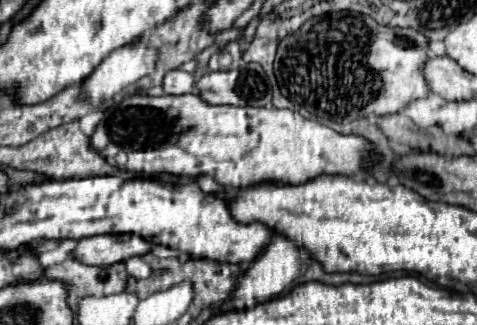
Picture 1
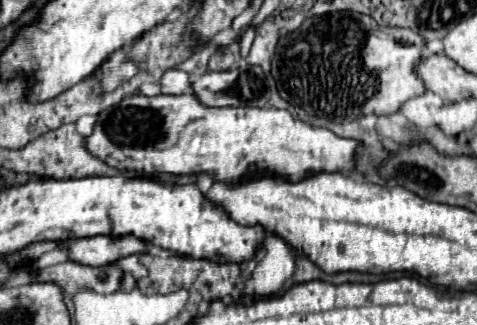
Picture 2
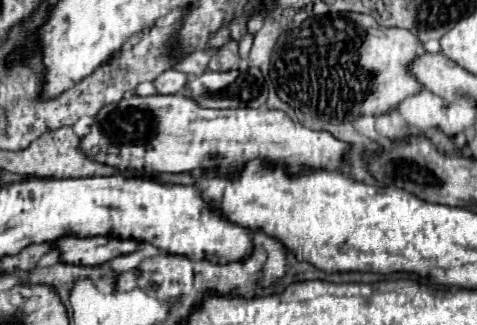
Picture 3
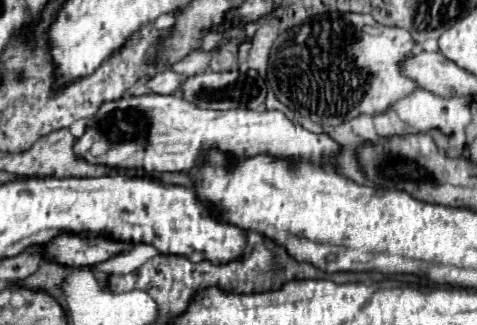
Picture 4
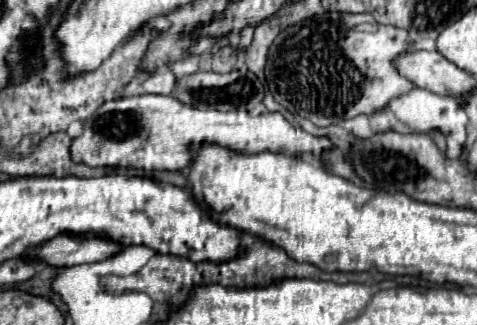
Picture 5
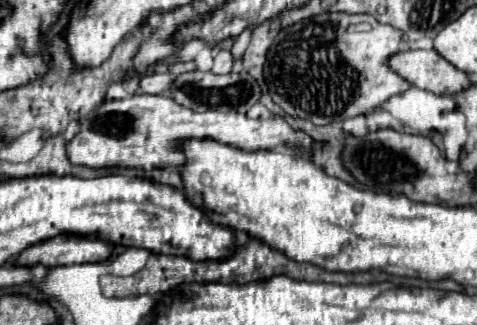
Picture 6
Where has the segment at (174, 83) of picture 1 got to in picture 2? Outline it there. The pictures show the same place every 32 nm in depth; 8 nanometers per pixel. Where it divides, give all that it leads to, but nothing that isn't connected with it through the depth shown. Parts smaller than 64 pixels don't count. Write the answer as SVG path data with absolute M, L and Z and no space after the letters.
M166 70L158 82L162 94L184 94L190 92L190 76L182 70Z

